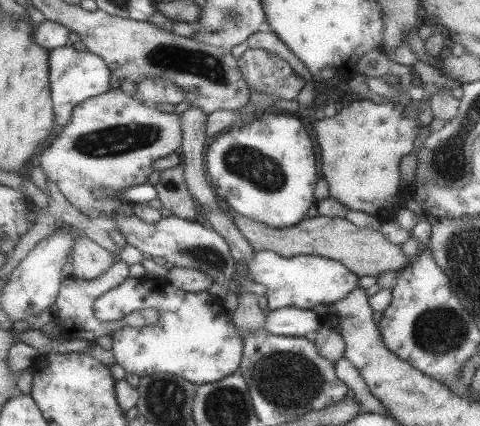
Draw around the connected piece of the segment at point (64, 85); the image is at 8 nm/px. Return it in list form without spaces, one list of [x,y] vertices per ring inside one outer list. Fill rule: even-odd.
[[[73,45],[49,49],[50,86],[54,121],[65,127],[71,119],[73,109],[87,98],[105,94],[111,87],[111,70],[101,56],[85,50],[79,52]]]

